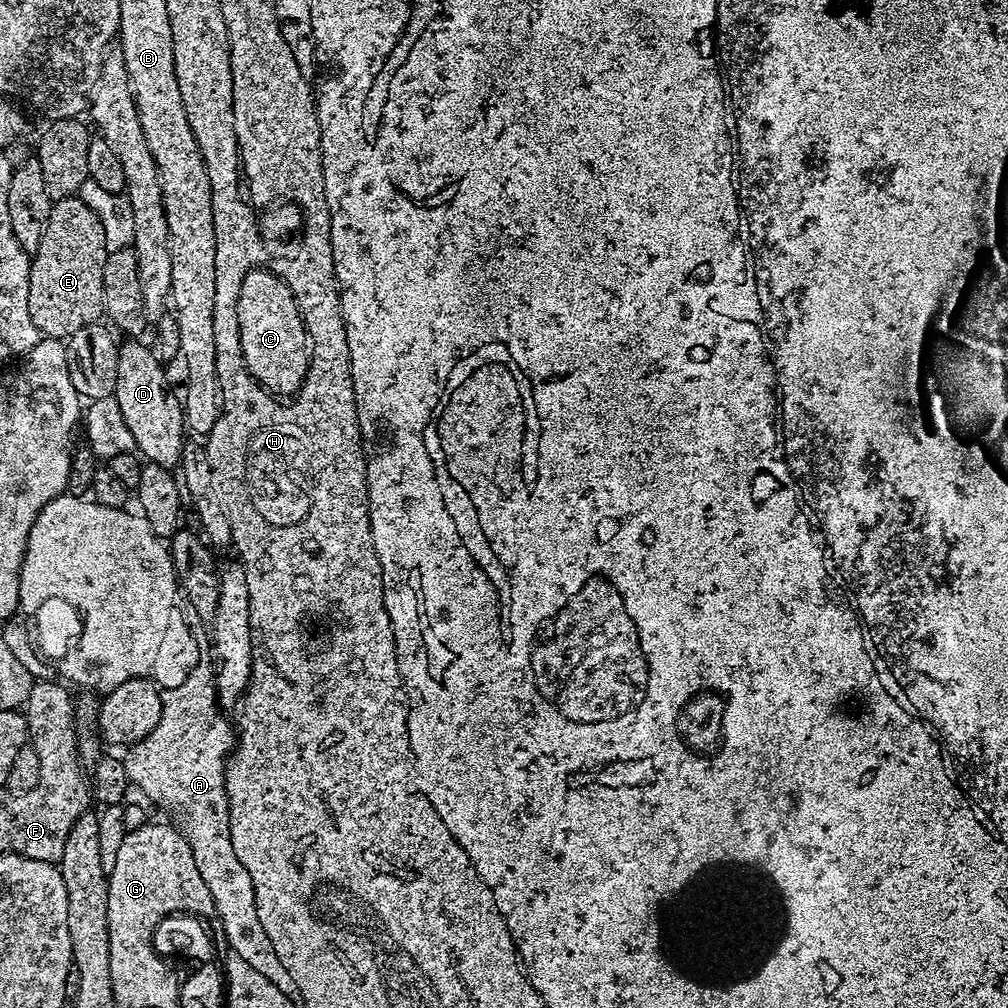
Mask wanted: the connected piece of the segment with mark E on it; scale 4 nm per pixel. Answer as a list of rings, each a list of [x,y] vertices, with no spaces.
[[[79,195],[66,196],[63,200],[55,201],[50,210],[50,218],[44,223],[44,233],[42,234],[42,242],[38,242],[38,250],[31,257],[30,263],[30,298],[28,305],[30,306],[30,318],[34,318],[34,326],[38,326],[38,330],[45,337],[67,341],[68,337],[78,334],[78,330],[82,330],[82,326],[90,326],[97,323],[104,316],[104,299],[102,298],[102,266],[106,266],[106,258],[109,254],[106,246],[106,230],[102,230],[102,222],[98,218],[98,214],[94,214],[94,210],[90,210],[90,206],[86,206],[86,202],[82,202]]]

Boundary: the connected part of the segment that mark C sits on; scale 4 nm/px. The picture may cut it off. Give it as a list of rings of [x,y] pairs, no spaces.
[[[258,267],[246,273],[241,280],[241,294],[238,295],[238,330],[240,331],[240,345],[248,373],[254,377],[266,391],[277,398],[291,398],[296,395],[302,382],[308,376],[308,362],[310,359],[310,330],[304,325],[304,317],[296,298],[286,282],[272,271]]]

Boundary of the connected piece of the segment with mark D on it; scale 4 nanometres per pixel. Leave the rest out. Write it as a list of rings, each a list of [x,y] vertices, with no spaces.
[[[136,340],[123,341],[118,354],[114,395],[118,407],[122,409],[122,418],[126,418],[126,426],[130,426],[130,434],[134,434],[136,452],[147,463],[172,470],[180,462],[182,446],[186,442],[186,425],[181,397],[172,393],[164,370],[165,365],[148,344],[139,344]]]

